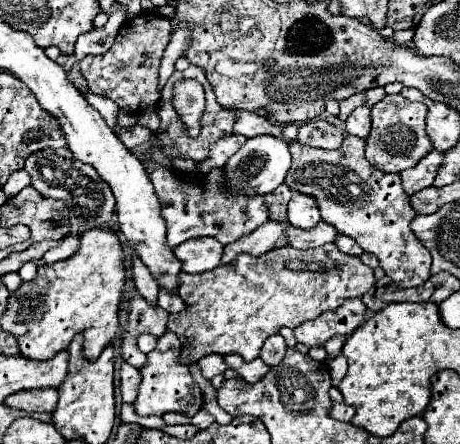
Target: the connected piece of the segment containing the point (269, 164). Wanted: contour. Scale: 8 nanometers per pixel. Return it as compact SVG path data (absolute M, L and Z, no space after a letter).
M288 124L283 128L283 136L253 136L241 146L243 152L233 154L223 170L225 170L225 188L233 194L245 196L267 196L277 186L285 182L285 174L291 166L291 154L287 150L287 140L296 140L298 127Z

